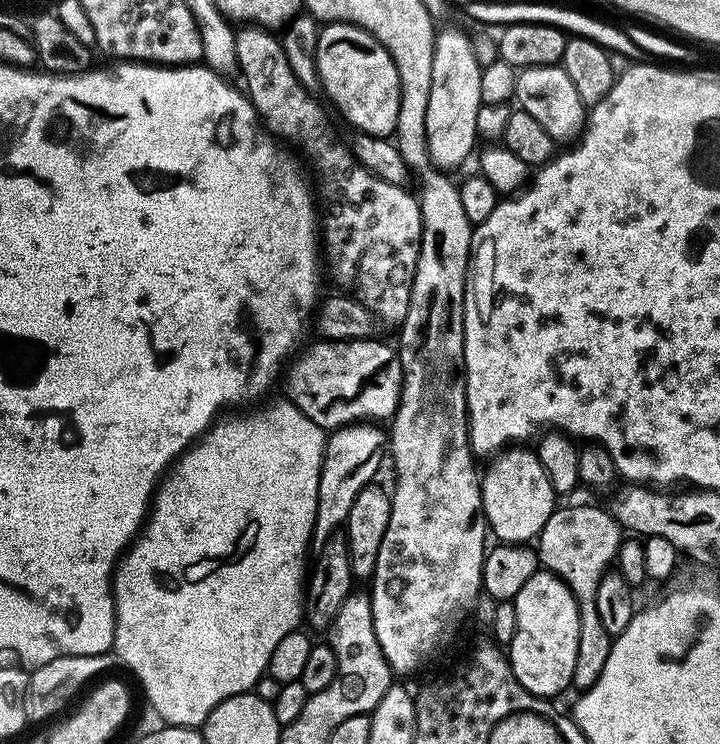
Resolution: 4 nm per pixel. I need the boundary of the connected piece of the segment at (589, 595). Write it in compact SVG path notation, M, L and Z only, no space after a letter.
M576 504L573 508L557 507L538 537L541 565L568 583L580 603L578 662L574 662L572 679L572 688L576 690L592 688L602 674L602 666L606 666L606 658L610 658L613 637L609 636L606 626L602 626L602 618L598 618L596 595L598 582L609 569L608 559L611 556L613 559L620 551L621 539L622 529L616 523L616 517L592 504Z

